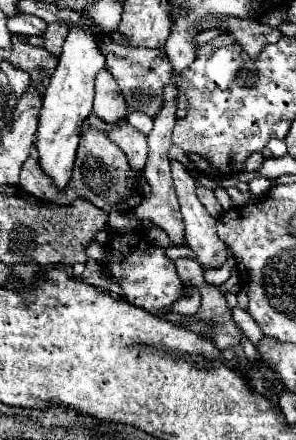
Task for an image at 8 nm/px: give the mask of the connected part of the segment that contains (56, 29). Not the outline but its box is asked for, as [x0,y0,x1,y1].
[40,21,70,57]

